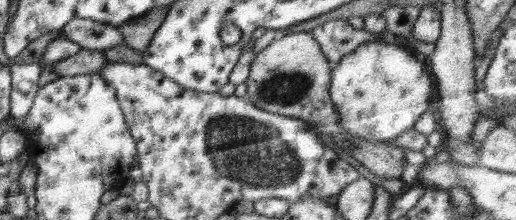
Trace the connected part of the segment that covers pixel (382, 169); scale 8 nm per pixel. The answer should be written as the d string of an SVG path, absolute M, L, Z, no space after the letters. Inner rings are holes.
M294 32L276 38L253 58L245 98L258 109L314 122L316 133L348 159L358 161L364 168L383 178L401 178L407 165L404 152L389 142L366 141L342 129L340 117L331 102L331 63L322 52L311 32Z

